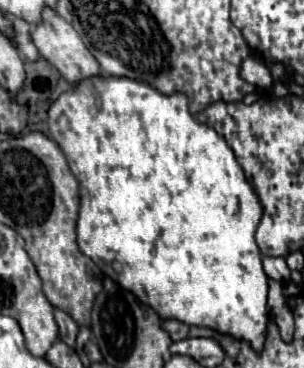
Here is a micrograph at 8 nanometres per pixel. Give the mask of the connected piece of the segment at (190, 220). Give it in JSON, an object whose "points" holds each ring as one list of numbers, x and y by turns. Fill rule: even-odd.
{"points":[[116,76,86,78,86,80,80,80,72,90,62,92,52,102,52,106,48,108,48,130,50,130,52,140,56,140,60,150,64,152,68,166,80,184,80,214,78,214,78,224,76,224,80,250,88,258,92,258,122,288,134,292,138,296,138,300,142,300,144,304,150,304,162,320,176,318,176,320,192,324,192,326,214,328,218,332,246,340,256,352,260,352,264,346,266,324,268,324,268,316,270,316,268,306,266,306,268,276,262,270,262,256,260,256,260,250,254,240,256,226,260,224,260,218,262,218,262,206,260,206,260,200,254,194,252,186,246,182,244,172,242,172,240,164,236,162,234,152,224,142,224,138,220,134,216,134,216,130,212,130,208,124,198,122,190,114,186,94,174,92,174,94,166,96,166,94,160,94,156,88,148,86,146,82,136,82,130,78,116,78],[114,260,122,264,120,272,114,272,114,268,112,268]]}

